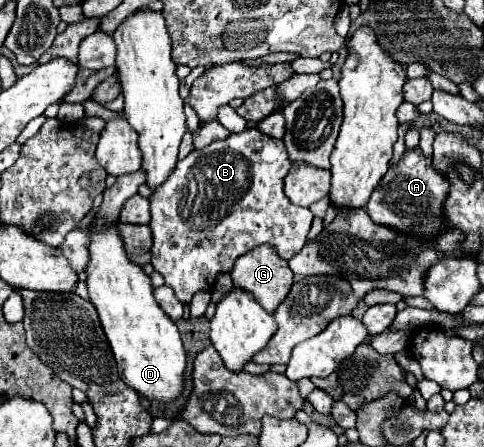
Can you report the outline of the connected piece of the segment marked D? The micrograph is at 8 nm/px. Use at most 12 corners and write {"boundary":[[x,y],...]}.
{"boundary":[[116,225],[86,269],[122,381],[182,395],[186,351]]}

